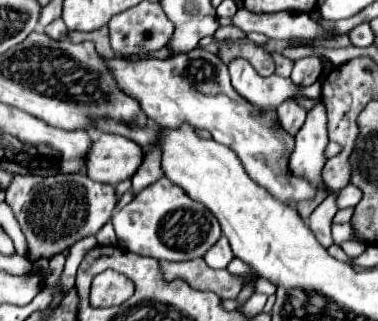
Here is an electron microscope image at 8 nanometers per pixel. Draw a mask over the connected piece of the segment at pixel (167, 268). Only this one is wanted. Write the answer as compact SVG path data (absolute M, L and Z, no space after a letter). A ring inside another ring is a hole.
M194 258L190 262L166 262L162 260L162 272L166 280L184 278L194 290L210 290L222 300L238 298L240 290L246 286L248 276L234 276L226 268L214 270L206 266L204 258Z

